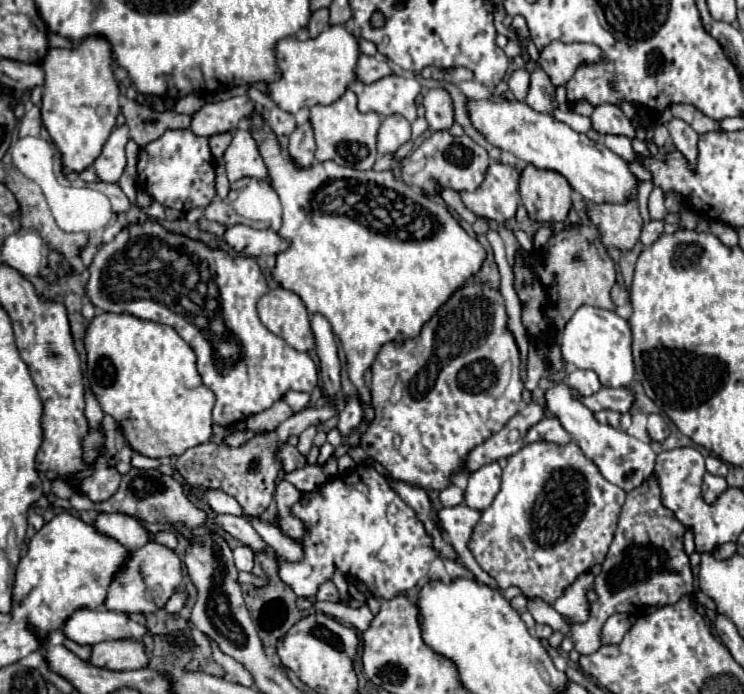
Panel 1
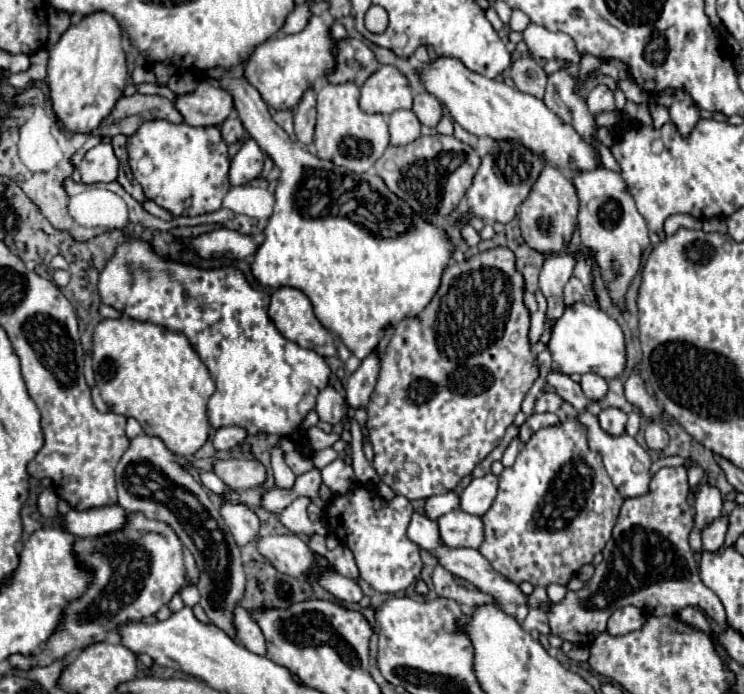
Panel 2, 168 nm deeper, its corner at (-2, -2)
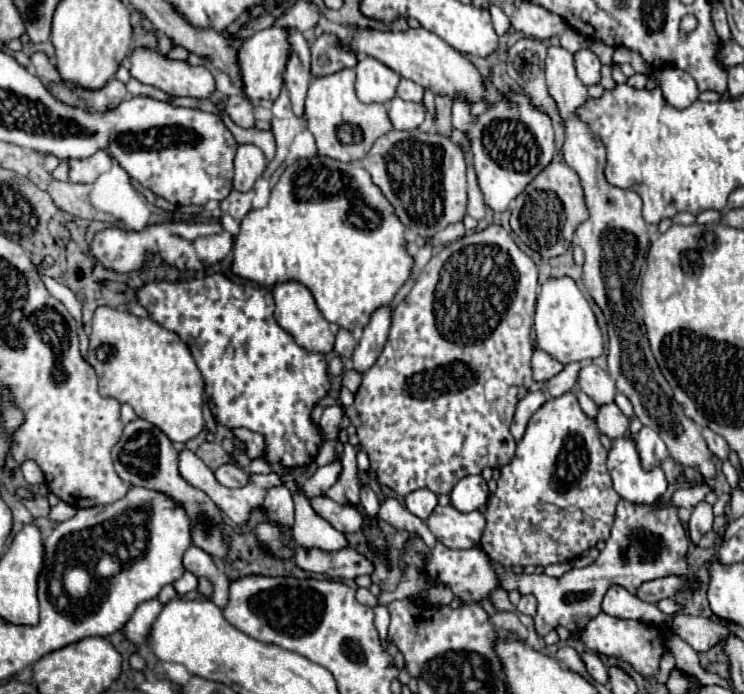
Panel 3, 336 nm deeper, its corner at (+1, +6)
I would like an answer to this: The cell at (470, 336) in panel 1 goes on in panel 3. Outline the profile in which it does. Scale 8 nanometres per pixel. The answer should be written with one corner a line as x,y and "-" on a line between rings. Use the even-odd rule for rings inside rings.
491,224
485,230
477,230
471,236
463,236
463,238
447,244
441,252
433,254
433,258
421,270
411,292
405,296
403,302
397,304
397,308
393,312
393,322
391,322
387,344
383,348
381,356
377,358
377,362
367,372
363,372
363,382
355,394
355,402
349,408
345,408
345,414
355,424
361,448
367,452
367,456
371,460
371,470
377,474
377,480
381,486
385,486
401,496
405,496
413,490
419,490
419,488
427,488
427,490
435,492
437,496
441,496
441,494
449,494
451,488
463,476
481,474
483,468
493,468
493,466
501,468
511,462
511,458
515,456
515,440
509,432
509,426
511,426
513,412
517,406
517,390
519,390
519,398
521,398
533,384
531,366
529,366
533,344
531,344
529,332
533,326
533,308
535,308
535,300
537,300
537,288
539,288
539,282
537,282
535,262
527,254
523,254
519,250
519,246
513,242
513,238
507,234
507,230
497,224
-
489,378
493,378
493,382
499,384
499,388
493,390
493,400
485,394
485,382

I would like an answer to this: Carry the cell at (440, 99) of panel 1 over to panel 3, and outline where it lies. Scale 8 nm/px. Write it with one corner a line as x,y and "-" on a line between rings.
401,78
399,86
397,86
397,96
403,100
411,100
411,102
421,102
423,100
423,88
419,84
413,84
413,80

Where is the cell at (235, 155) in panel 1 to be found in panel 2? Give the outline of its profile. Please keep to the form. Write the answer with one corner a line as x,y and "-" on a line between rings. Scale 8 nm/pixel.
248,138
230,162
230,184
240,186
254,180
262,172
262,164
264,154
260,152
258,144
252,138

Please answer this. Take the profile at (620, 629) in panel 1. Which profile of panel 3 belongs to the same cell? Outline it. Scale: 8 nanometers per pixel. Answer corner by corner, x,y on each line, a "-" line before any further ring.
611,586
605,592
603,612
615,618
633,618
645,624
655,624
655,626
671,624
671,618
663,614
655,604
645,604
643,600
637,600
623,586

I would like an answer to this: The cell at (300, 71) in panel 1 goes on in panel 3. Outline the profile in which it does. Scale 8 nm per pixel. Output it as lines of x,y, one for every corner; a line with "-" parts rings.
267,28
255,32
237,50
237,64
243,80
243,92
249,100
275,100
283,86
285,60
289,58
289,44
285,44
285,28

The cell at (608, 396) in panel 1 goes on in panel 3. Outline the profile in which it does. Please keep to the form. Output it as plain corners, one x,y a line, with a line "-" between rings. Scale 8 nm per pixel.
541,348
533,350
531,356
531,370
533,370
533,380
535,382
545,382
549,378
553,378
557,372
561,372
563,364
553,360
547,352
543,352

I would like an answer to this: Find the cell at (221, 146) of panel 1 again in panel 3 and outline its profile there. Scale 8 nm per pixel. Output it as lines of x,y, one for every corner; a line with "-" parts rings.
237,94
237,96
231,96
227,106
225,106
225,112
229,114
229,118
241,126
241,128
253,128
255,126
255,116
253,116
253,104
247,96
243,94

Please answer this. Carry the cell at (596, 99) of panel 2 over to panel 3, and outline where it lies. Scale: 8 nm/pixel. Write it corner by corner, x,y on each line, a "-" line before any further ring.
583,48
583,50
577,50
573,54
575,58
575,68
577,68
577,76
583,84
597,84
601,80
601,74
599,74
599,68
601,68
601,62
597,58
597,54
593,54
589,48

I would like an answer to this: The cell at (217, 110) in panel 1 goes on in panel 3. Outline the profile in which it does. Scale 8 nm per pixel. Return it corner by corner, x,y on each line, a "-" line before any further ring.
133,48
131,56
131,76
137,78
143,84
151,84
155,88
161,88
173,96
195,96
195,98
209,98
211,92
215,90
215,80
213,74
205,68
205,66
191,66
187,60
171,60
165,54
161,54
159,50
153,48

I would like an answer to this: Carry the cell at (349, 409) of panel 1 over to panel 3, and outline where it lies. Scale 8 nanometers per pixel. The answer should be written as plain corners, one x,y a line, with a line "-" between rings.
379,306
371,314
369,324
363,328
359,346
353,352
353,368
357,372
365,372
375,364
377,356
385,346
389,326
391,326
391,306

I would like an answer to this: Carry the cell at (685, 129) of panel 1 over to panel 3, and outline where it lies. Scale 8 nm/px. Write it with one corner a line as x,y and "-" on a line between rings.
663,68
655,74
655,78
663,90
665,100
669,100
669,104
673,104
675,108
687,108
699,98
695,80
679,68

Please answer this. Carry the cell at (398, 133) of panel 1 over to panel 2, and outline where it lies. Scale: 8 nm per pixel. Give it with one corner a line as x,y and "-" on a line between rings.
396,110
388,116
390,126
390,144
406,146
420,136
420,122
412,110

